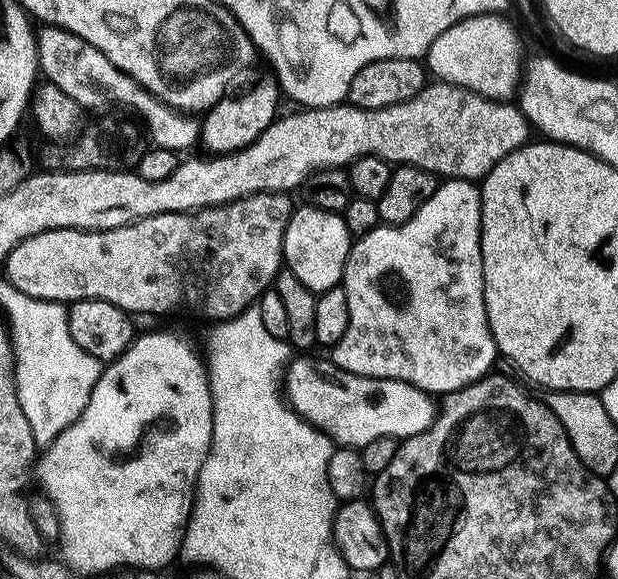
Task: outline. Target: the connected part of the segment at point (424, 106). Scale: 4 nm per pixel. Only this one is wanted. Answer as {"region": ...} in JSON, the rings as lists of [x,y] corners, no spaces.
{"region":[[[435,81],[419,96],[392,108],[362,110],[346,104],[346,168],[358,159],[369,157],[383,159],[392,166],[413,165],[415,160],[422,160],[418,158],[444,158],[446,165],[460,166],[461,177],[485,178],[496,164],[527,145],[531,141],[530,134],[532,127],[517,105],[492,101],[468,89]]]}

